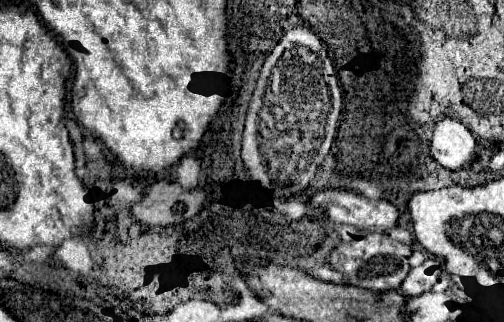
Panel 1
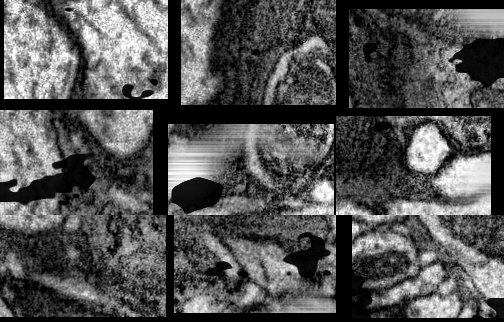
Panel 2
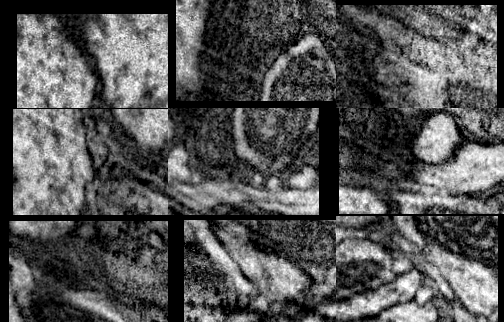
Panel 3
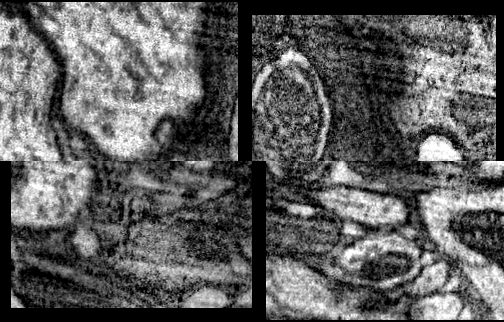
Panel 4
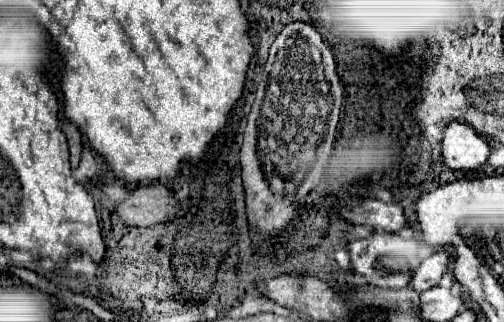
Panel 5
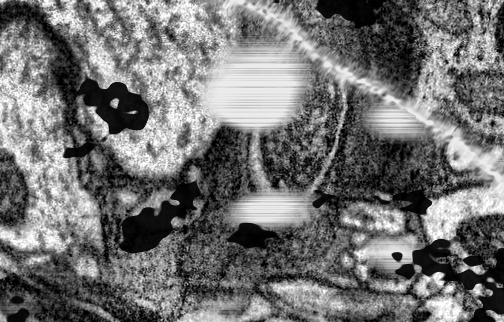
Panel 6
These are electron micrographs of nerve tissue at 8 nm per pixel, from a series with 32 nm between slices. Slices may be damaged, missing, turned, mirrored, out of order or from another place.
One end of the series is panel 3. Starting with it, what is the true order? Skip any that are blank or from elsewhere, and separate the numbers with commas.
3, 2, 4, 1, 6, 5

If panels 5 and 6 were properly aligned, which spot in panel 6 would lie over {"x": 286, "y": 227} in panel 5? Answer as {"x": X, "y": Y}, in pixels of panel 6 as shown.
{"x": 292, "y": 232}

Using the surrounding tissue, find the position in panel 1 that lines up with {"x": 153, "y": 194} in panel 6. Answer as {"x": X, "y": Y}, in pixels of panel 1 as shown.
{"x": 147, "y": 189}

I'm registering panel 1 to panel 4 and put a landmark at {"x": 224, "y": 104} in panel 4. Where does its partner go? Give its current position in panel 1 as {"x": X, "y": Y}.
{"x": 239, "y": 102}

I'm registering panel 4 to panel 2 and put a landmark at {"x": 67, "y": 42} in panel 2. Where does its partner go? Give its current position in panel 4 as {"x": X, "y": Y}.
{"x": 49, "y": 53}

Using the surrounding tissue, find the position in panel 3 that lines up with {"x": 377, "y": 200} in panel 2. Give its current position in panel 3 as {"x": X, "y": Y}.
{"x": 394, "y": 191}

